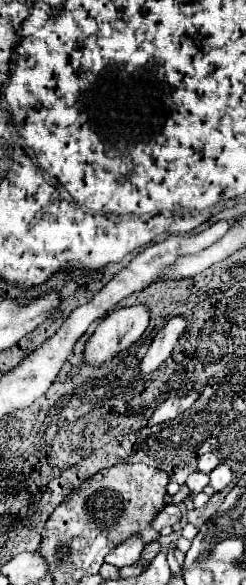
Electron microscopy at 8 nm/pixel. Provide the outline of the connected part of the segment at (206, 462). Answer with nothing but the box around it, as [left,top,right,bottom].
[197,453,219,473]

